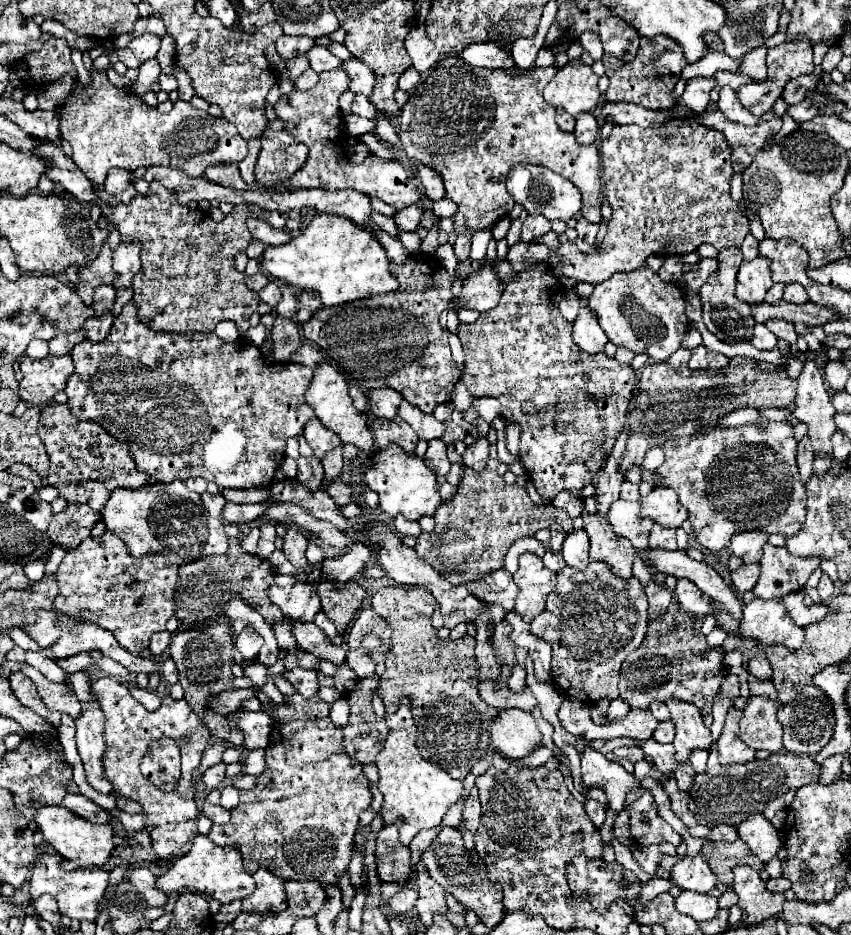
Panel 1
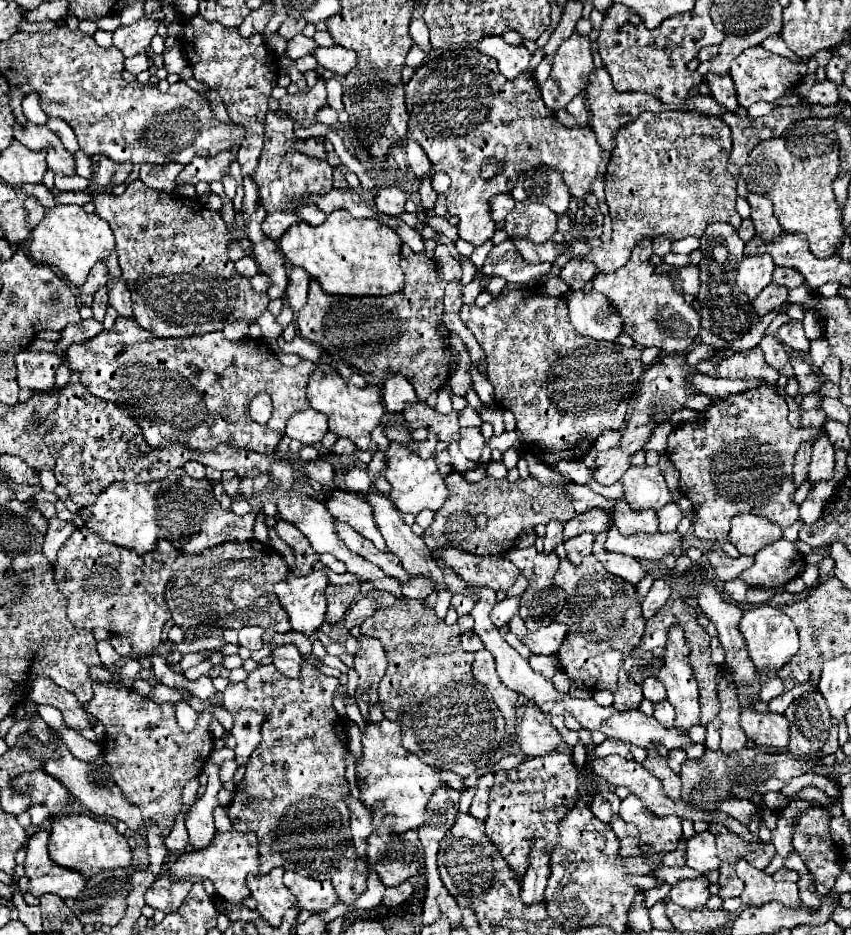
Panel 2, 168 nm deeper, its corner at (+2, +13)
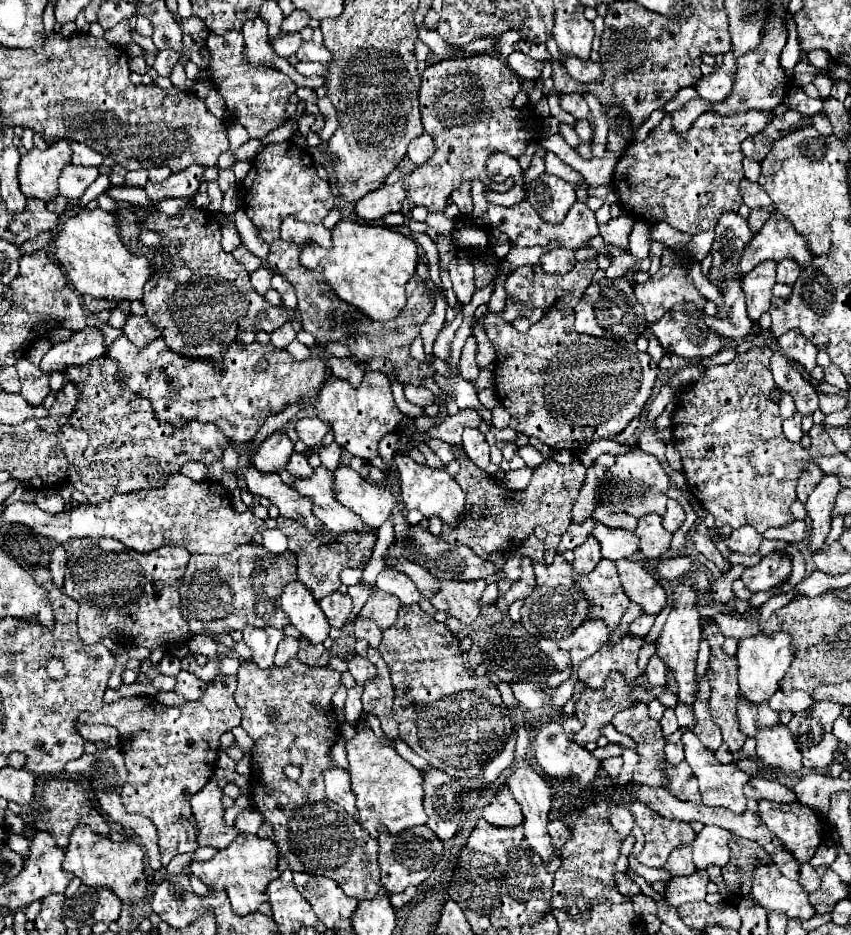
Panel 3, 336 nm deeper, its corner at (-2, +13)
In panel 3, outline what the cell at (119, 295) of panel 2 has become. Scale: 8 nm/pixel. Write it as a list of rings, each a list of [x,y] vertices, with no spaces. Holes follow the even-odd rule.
[[[130,313],[124,325],[124,335],[136,345],[136,347],[146,347],[152,339],[160,337],[160,331],[142,315]]]

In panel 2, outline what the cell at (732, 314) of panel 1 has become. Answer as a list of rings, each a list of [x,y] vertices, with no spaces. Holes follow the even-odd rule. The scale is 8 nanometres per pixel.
[[[712,223],[700,237],[700,249],[704,253],[700,261],[702,285],[698,295],[698,301],[702,305],[702,327],[708,329],[712,335],[722,337],[724,341],[736,341],[754,323],[758,323],[758,315],[750,299],[746,299],[746,295],[742,295],[742,291],[736,285],[736,269],[744,257],[744,241],[738,237],[738,231],[730,223]]]

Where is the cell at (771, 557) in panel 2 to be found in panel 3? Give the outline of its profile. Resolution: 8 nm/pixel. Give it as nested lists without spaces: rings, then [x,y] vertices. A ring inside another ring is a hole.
[[[778,551],[762,557],[762,561],[756,567],[746,569],[740,579],[752,593],[758,593],[782,585],[788,579],[790,571],[792,571],[790,555]]]

